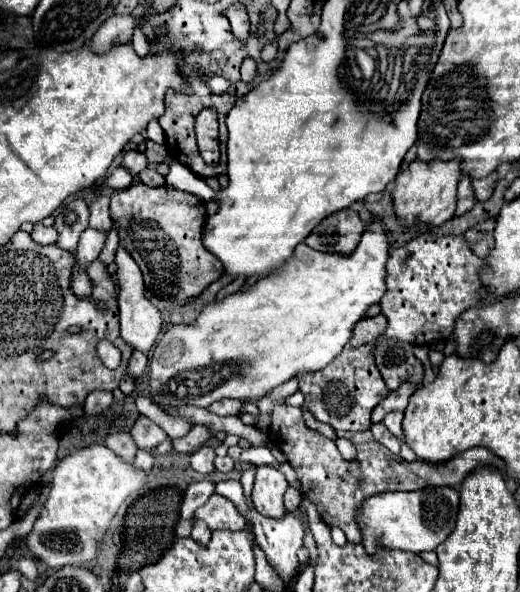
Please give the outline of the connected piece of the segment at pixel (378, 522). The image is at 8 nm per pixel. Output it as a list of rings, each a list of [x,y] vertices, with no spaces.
[[[430,486],[418,492],[384,492],[362,502],[358,522],[364,530],[364,548],[374,552],[380,542],[386,548],[406,550],[420,554],[424,550],[436,550],[444,538],[454,530],[458,516],[458,492],[450,486]]]

